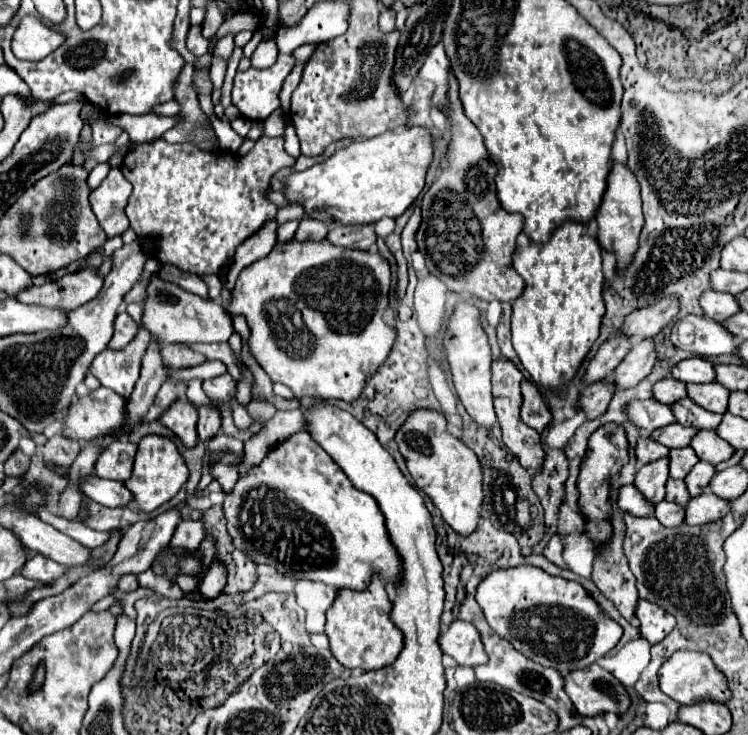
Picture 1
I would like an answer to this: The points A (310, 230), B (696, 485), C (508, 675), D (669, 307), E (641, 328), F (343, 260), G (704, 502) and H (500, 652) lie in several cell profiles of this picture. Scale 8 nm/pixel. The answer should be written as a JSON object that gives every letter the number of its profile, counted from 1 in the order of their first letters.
{"A":1,"B":2,"C":3,"D":4,"E":4,"F":5,"G":6,"H":3}

